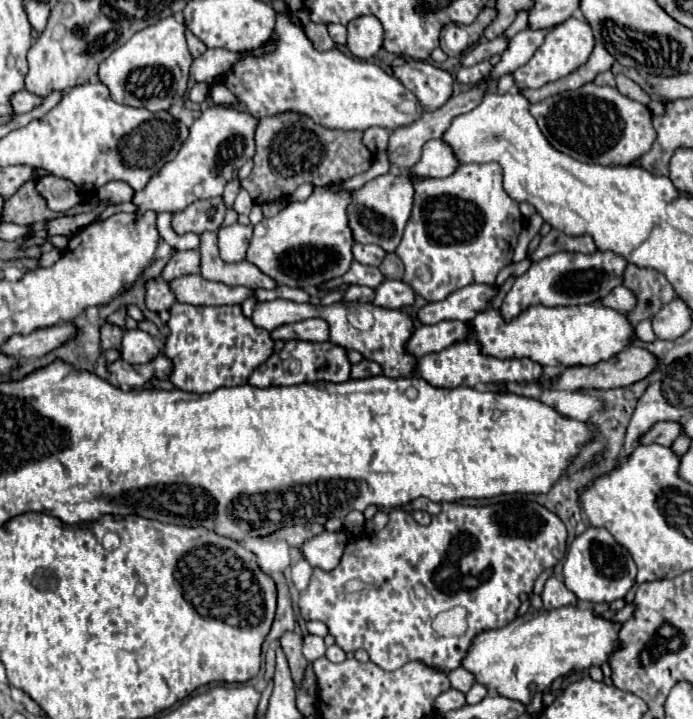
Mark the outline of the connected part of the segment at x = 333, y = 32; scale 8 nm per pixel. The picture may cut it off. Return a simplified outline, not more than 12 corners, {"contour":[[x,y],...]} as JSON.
{"contour":[[328,24],[328,32],[336,44],[346,44],[346,26]]}

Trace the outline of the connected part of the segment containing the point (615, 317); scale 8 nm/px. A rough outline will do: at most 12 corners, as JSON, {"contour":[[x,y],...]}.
{"contour":[[502,294],[470,322],[494,358],[592,366],[636,340],[626,314],[596,304],[530,306]]}

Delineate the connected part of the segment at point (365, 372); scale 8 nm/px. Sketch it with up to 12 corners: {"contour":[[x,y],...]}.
{"contour":[[362,360],[352,366],[352,378],[382,374],[376,362]]}

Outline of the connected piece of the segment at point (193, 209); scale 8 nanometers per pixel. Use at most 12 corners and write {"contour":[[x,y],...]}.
{"contour":[[220,196],[172,214],[178,236],[216,232],[226,206]]}

